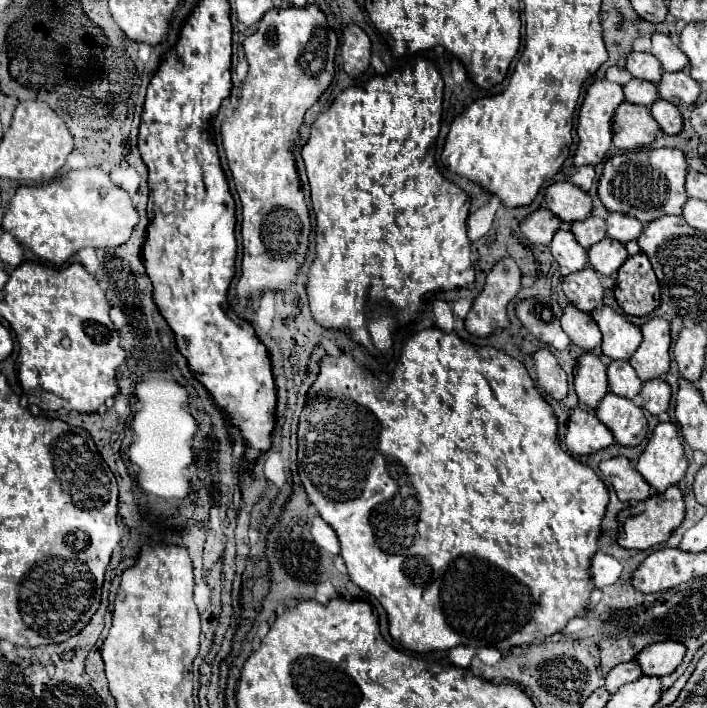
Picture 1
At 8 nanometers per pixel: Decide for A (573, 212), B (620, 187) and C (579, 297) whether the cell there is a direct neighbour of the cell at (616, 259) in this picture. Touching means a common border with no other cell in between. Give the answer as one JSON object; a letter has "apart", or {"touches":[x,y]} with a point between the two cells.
{"A":"apart","B":"apart","C":{"touches":[595,270]}}

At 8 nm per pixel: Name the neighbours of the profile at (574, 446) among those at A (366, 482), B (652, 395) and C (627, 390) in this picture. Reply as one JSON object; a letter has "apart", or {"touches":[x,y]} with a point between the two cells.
{"A":{"touches":[572,454]},"B":"apart","C":"apart"}

